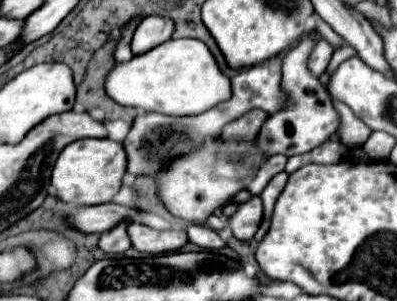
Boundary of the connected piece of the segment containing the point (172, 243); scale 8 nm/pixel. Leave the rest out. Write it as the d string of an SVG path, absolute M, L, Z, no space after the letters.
M131 223L127 231L133 247L141 253L169 253L181 249L187 243L185 231L157 231L141 223Z

